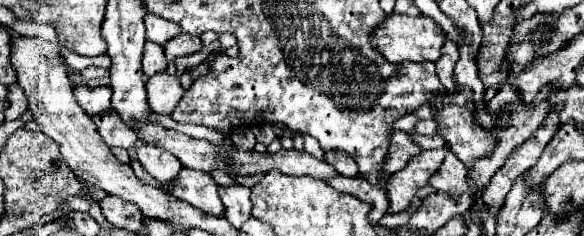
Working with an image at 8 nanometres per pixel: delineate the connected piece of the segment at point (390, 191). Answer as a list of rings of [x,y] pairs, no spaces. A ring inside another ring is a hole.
[[[448,148],[440,150],[422,150],[420,154],[412,156],[410,162],[404,166],[404,170],[398,170],[388,178],[386,184],[386,196],[390,202],[388,214],[402,212],[410,206],[410,200],[414,198],[416,190],[428,184],[428,178],[432,172],[440,168],[440,162],[444,160]]]

